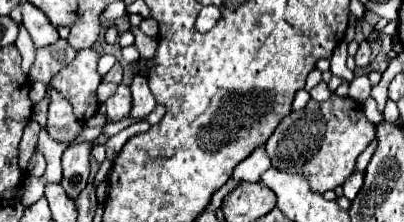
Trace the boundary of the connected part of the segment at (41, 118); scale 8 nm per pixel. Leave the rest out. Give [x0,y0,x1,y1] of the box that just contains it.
[32,95,50,127]

